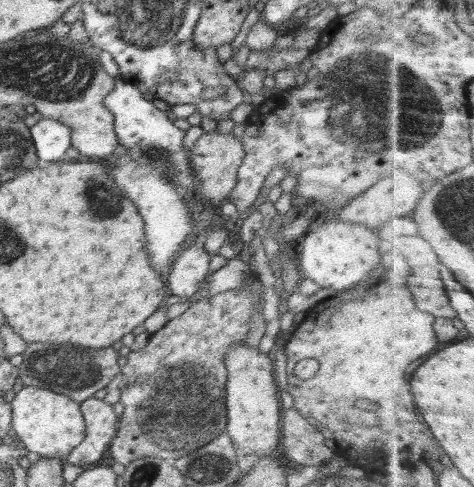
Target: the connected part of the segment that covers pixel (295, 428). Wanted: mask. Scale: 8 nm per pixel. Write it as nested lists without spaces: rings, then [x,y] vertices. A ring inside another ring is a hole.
[[[284,409],[281,432],[285,446],[285,461],[296,465],[325,466],[336,450],[325,446],[317,427],[310,425],[297,409]]]

